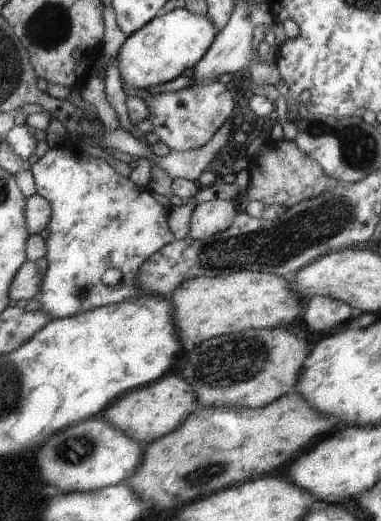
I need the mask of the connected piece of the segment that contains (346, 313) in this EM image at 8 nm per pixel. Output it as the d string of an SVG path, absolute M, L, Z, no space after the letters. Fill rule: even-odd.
M319 295L312 296L308 300L304 321L314 331L326 331L326 329L332 329L334 325L350 319L352 309L346 302L330 296Z

